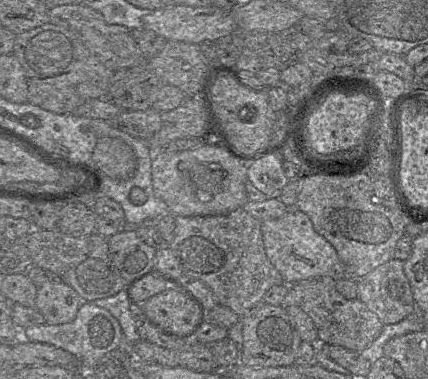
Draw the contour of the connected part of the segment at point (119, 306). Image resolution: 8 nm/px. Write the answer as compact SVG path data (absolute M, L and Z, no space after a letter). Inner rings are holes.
M121 290L111 297L98 299L92 303L108 310L117 319L126 344L134 345L140 340L137 322L130 310L130 301L126 290Z

